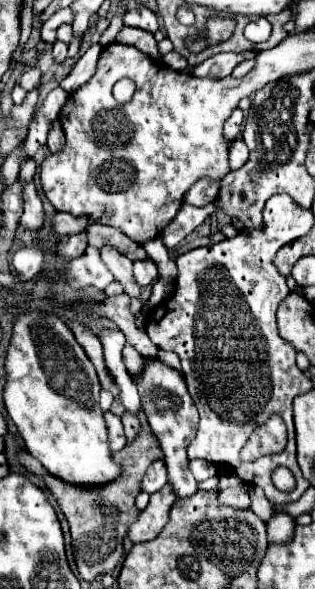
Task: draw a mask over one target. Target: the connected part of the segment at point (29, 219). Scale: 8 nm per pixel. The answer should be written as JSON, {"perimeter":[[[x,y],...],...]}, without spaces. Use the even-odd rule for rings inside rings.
{"perimeter":[[[20,177],[16,179],[22,183],[22,199],[24,199],[24,213],[22,213],[22,219],[20,223],[30,229],[32,233],[38,231],[42,225],[44,225],[44,209],[42,209],[42,201],[36,193],[36,185],[34,181],[22,181]]]}

